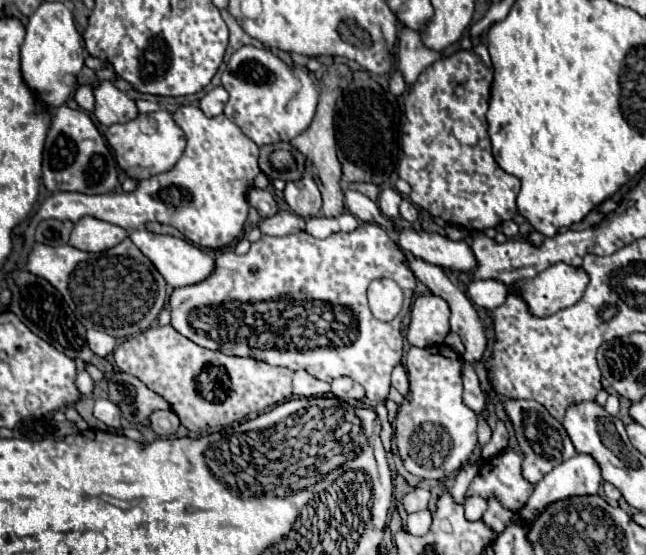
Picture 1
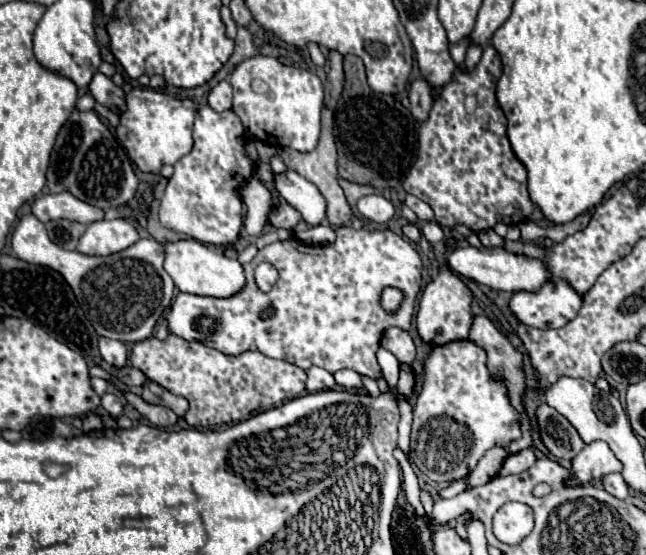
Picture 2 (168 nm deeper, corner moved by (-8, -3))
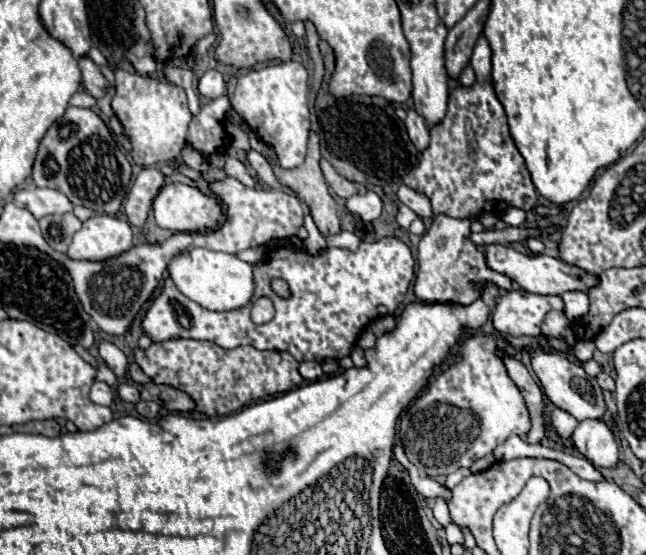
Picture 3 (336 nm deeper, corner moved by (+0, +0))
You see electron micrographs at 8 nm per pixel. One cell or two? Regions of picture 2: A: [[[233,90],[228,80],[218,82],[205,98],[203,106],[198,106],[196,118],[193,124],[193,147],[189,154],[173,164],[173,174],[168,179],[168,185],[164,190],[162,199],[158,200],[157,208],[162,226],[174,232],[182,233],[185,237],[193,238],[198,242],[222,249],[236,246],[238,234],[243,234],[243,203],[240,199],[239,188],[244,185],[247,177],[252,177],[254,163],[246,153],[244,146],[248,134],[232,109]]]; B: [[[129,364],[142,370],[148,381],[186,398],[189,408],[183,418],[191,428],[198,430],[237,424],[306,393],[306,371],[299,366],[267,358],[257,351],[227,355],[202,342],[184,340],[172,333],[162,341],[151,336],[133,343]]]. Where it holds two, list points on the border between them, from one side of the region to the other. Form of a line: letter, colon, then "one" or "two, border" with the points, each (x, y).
A: two, border (205, 103), (217, 111), (231, 109)
B: one

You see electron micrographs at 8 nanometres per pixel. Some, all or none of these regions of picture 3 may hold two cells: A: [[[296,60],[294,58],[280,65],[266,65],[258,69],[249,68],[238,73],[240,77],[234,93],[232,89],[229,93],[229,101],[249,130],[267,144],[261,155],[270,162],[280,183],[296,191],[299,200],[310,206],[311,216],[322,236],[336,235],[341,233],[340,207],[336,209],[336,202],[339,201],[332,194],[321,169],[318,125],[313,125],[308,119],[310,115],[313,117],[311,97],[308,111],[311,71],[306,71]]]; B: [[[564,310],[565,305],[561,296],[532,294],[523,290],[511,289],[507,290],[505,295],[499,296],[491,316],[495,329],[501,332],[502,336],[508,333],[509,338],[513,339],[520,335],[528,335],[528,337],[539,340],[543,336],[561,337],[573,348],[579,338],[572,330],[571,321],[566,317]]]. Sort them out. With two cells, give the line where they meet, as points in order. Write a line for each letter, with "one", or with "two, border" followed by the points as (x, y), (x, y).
A: two, border (312, 124), (306, 153), (298, 166), (283, 167), (276, 160), (275, 151), (267, 146)
B: two, border (563, 312), (551, 310), (543, 318), (540, 327), (540, 334), (542, 336)

